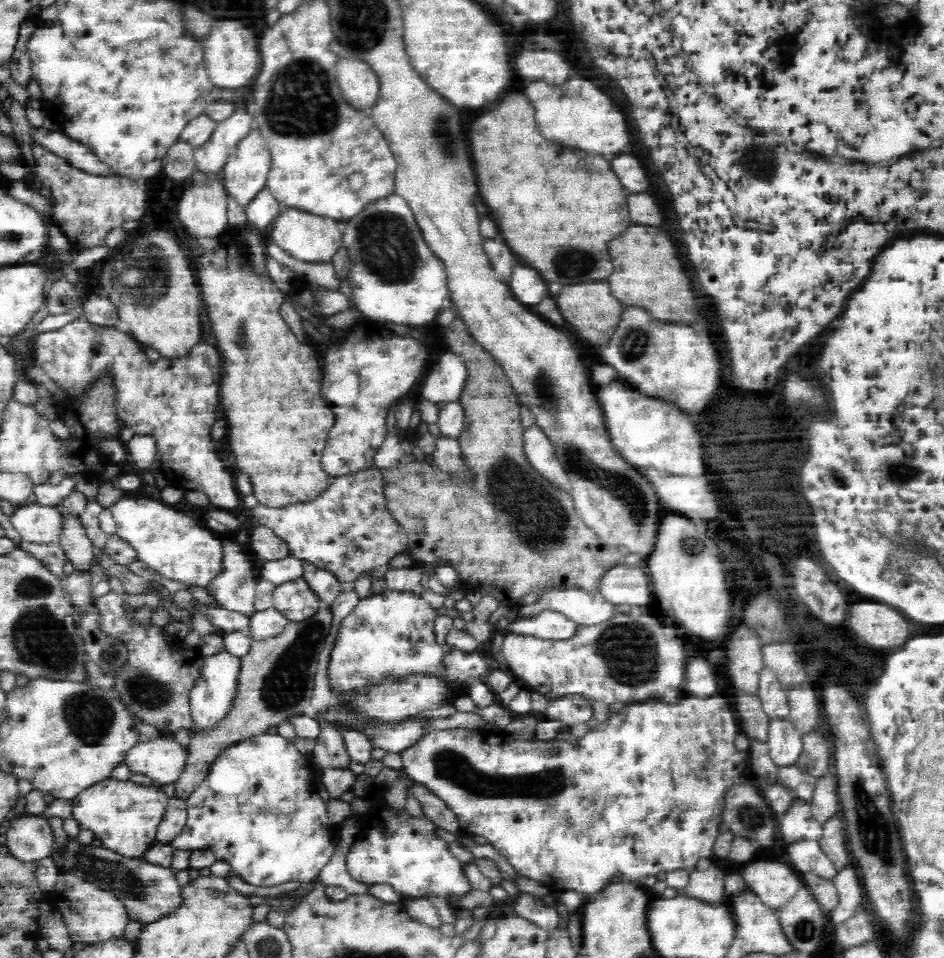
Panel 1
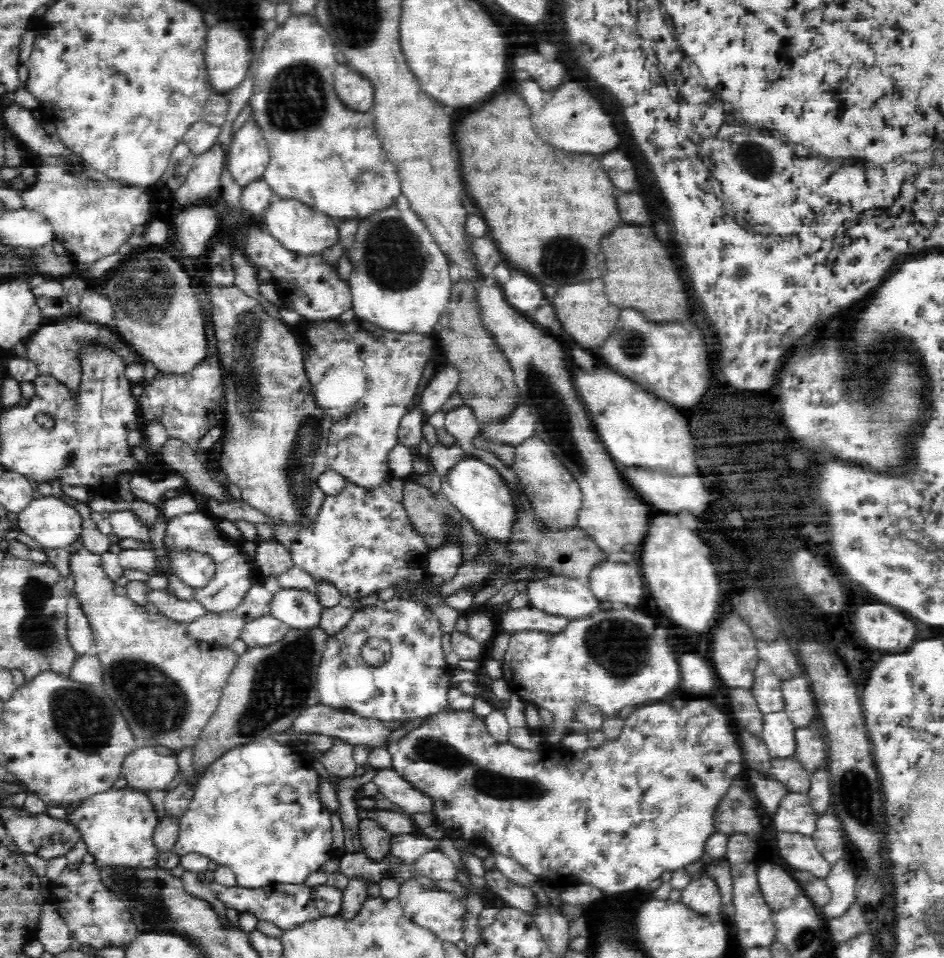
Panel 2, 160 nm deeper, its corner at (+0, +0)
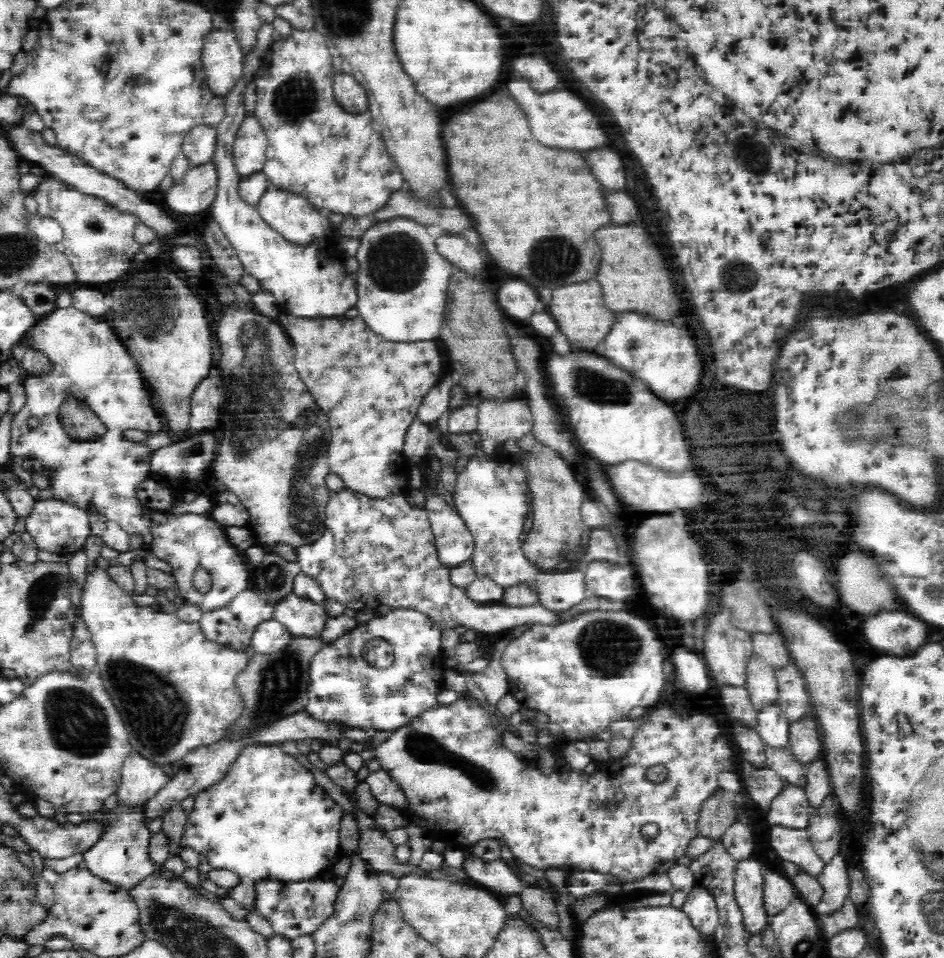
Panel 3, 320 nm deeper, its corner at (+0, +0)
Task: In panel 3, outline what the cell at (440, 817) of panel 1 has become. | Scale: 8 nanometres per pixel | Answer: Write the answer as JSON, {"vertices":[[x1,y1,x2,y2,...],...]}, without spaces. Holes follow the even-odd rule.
{"vertices":[[380,768,376,772,370,772,365,778,372,796,381,804,391,805,404,811,408,808,408,796,400,789,400,786,390,778,386,770]]}

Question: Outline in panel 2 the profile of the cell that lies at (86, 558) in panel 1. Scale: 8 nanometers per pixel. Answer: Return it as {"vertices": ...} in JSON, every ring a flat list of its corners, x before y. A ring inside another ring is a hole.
{"vertices":[[82,546,80,550,70,552,70,570,76,583,76,595,93,632,95,653,104,669,103,688,124,715,135,740,143,746,166,746,174,754,184,747,193,748,204,725,217,709,227,678,238,659,237,654,223,646,190,639,185,636,187,623,176,622,162,614,151,614,145,607,115,593,115,584,104,572,100,555,93,554,88,548]]}

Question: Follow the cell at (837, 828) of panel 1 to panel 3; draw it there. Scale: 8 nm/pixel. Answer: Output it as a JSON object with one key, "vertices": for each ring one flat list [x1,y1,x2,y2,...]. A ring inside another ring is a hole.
{"vertices":[[832,795,826,796,822,806,810,816,805,830,814,850,825,864,840,852,840,844,842,844,840,820]]}

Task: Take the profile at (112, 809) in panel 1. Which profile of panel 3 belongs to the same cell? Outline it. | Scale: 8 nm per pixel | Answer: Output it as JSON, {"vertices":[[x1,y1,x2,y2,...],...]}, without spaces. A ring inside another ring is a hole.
{"vertices":[[118,803,107,811,100,807,88,814,84,813,84,820,101,825,99,837,83,852,83,861,94,876,128,890,145,876,150,876,152,872,157,873,159,866,150,859,148,853,151,833,144,805]]}

